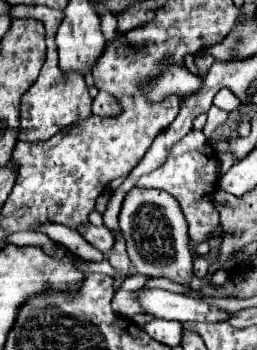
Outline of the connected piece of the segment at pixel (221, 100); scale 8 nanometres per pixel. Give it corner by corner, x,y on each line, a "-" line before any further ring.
220,90
218,92
218,108
220,110
226,110
226,112
232,112
240,106
240,100
232,94
228,94
228,90

